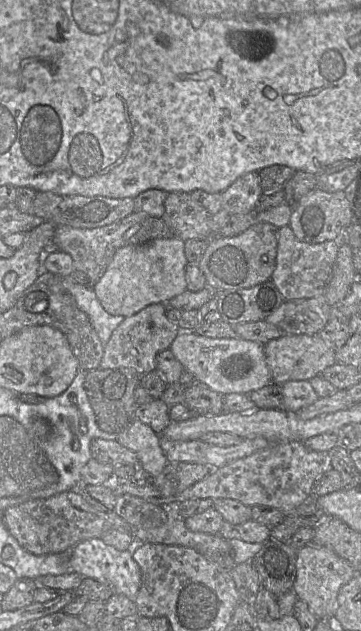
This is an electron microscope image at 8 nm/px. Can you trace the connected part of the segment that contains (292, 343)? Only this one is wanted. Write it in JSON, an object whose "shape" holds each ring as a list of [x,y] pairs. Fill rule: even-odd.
{"shape":[[[319,334],[283,335],[264,345],[267,365],[275,384],[283,385],[288,381],[310,381],[328,367],[337,363],[336,350],[330,347]]]}

